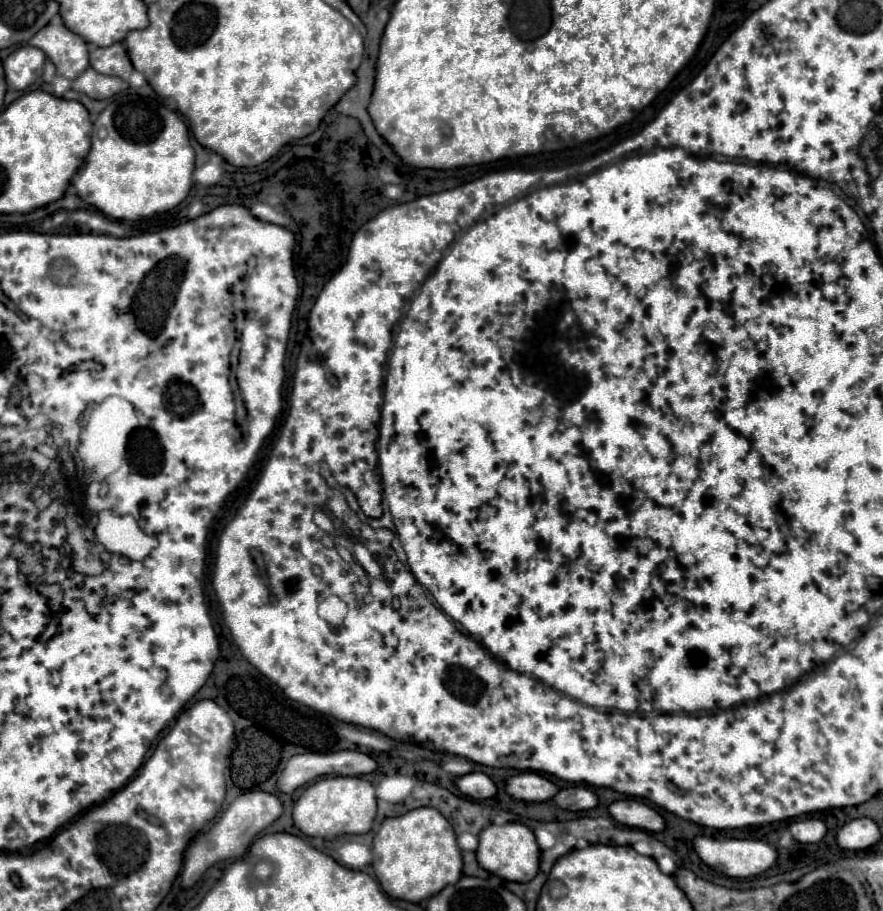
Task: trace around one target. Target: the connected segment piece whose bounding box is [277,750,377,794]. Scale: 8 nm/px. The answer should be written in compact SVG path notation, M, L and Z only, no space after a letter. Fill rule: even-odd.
M341 750L331 754L319 754L319 752L307 752L291 756L287 766L277 778L277 790L283 794L291 794L299 786L327 774L339 774L339 776L359 776L369 774L377 768L377 762L355 750Z

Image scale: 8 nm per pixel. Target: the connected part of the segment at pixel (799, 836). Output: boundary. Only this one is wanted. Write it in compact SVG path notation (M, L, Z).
M809 818L809 820L797 820L797 822L791 822L789 824L789 832L793 834L793 838L801 844L809 844L809 842L819 842L827 828L821 820L815 820L815 818Z

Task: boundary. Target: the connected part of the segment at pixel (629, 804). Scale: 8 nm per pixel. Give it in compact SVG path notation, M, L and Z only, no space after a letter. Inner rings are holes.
M619 800L609 804L607 810L615 822L631 828L641 828L647 832L661 832L665 828L663 818L651 806L639 800Z

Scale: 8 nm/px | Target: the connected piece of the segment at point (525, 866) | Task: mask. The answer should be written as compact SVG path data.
M507 822L503 826L491 824L479 834L477 862L487 872L511 880L511 882L531 882L539 870L539 846L535 842L535 834L521 822Z

